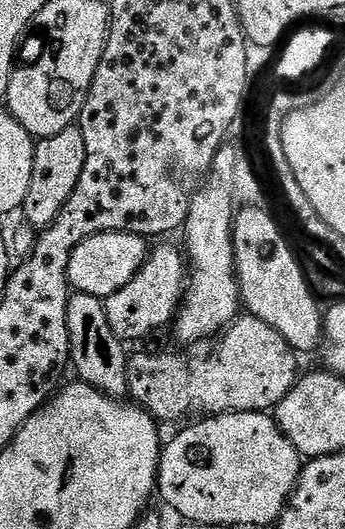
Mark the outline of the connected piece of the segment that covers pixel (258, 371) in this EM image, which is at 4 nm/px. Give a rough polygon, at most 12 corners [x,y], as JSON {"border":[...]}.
{"border":[[243,313],[207,354],[138,354],[129,397],[162,424],[270,412],[299,355]]}

